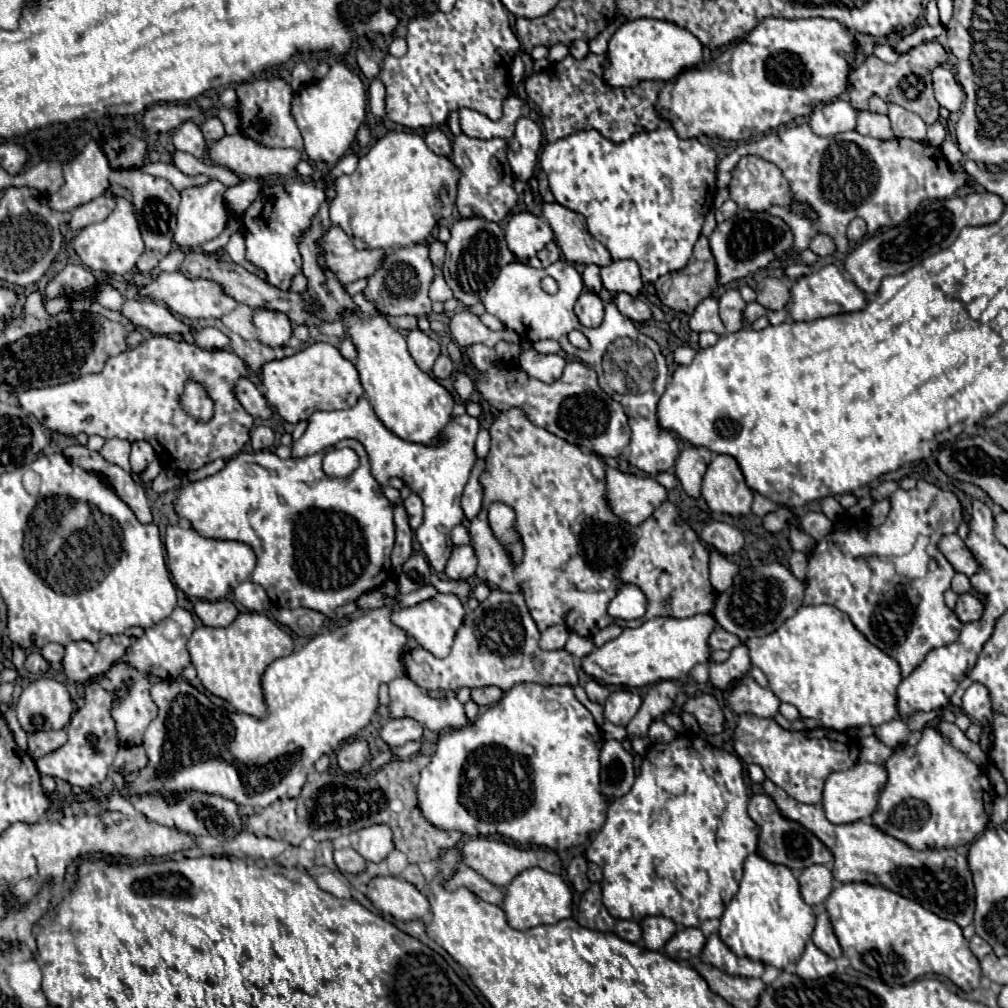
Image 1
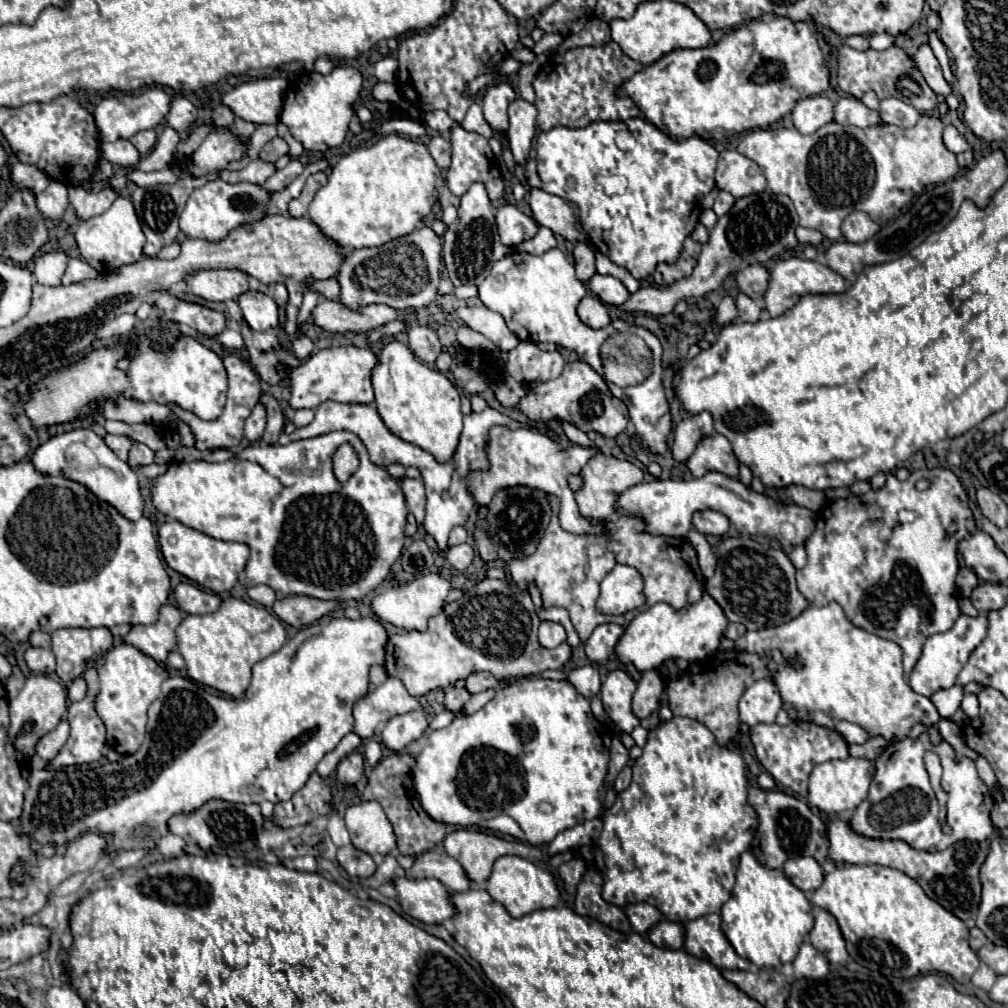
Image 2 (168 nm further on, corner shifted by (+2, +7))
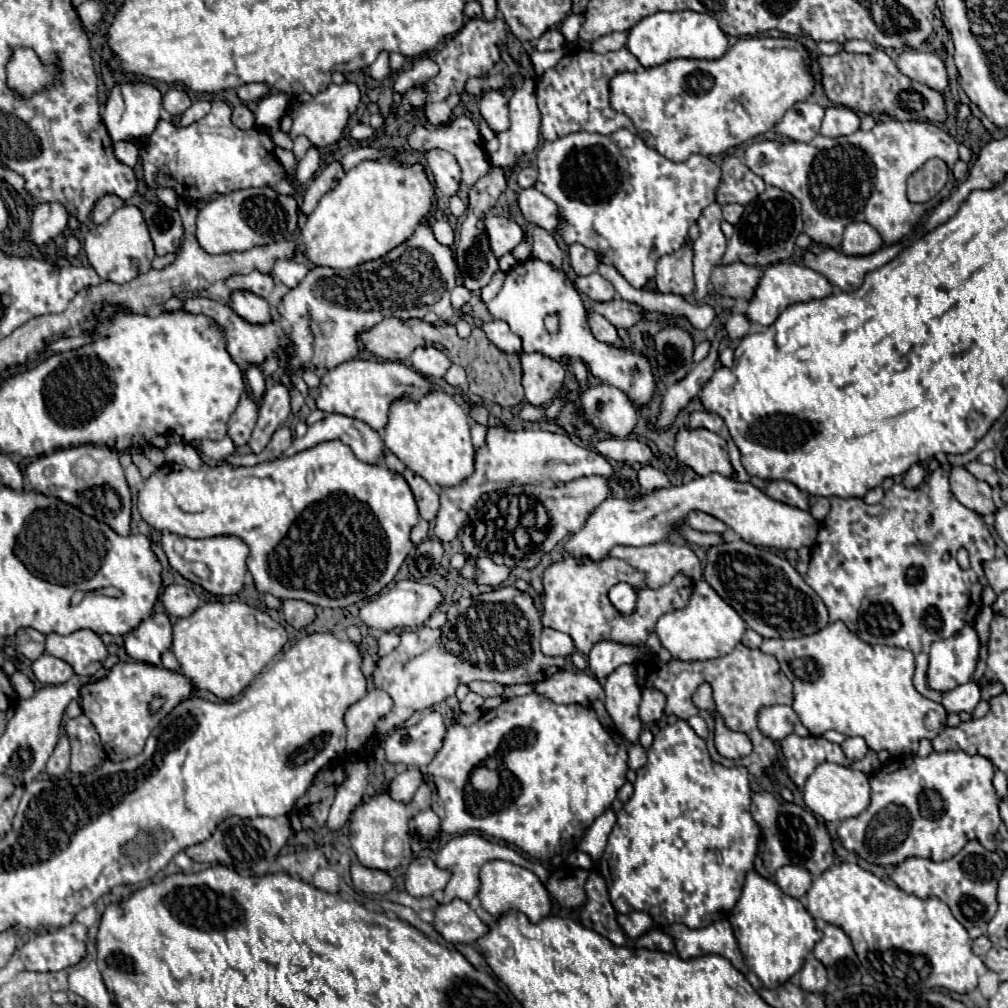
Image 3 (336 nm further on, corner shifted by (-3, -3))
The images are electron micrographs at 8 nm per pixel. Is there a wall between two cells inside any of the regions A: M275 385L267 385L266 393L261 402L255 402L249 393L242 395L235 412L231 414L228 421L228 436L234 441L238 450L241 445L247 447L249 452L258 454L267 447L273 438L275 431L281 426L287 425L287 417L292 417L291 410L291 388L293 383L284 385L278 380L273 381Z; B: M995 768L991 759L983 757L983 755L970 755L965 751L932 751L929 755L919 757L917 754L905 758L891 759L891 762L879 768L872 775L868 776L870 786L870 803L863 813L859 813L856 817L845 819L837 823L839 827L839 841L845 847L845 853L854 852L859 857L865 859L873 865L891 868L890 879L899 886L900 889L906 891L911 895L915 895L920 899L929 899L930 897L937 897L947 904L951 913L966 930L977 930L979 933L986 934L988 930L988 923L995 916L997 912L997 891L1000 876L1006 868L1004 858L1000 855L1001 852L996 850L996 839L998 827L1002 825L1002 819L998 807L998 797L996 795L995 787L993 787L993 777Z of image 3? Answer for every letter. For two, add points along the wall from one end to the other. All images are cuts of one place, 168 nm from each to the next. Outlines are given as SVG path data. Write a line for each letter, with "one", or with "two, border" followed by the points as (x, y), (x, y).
A: two, border (258, 402), (257, 419), (250, 432), (247, 446)
B: two, border (996, 851), (989, 850), (973, 838), (953, 856), (944, 860), (910, 856), (891, 868)

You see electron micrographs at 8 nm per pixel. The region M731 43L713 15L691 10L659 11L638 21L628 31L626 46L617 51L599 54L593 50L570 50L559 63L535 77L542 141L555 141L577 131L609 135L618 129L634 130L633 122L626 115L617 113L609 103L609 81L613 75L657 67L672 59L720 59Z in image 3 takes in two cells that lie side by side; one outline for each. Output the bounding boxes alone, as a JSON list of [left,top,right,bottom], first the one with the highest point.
[[627,11,731,68],[535,46,641,141]]

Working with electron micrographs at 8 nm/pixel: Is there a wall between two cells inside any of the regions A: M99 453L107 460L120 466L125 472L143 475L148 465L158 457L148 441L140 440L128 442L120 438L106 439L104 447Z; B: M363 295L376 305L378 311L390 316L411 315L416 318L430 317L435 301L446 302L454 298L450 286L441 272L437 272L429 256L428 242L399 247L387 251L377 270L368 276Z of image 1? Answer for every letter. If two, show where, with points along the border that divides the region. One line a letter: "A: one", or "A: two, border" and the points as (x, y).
A: two, border (131, 442), (128, 457), (131, 472)
B: two, border (437, 272), (427, 288), (427, 295), (432, 302)

